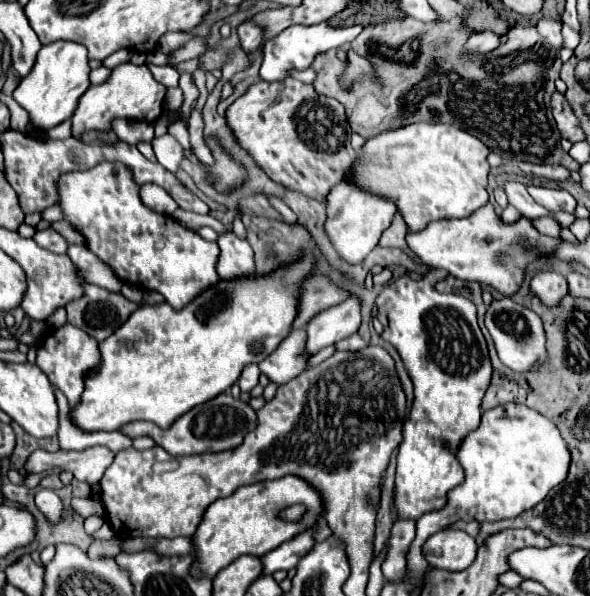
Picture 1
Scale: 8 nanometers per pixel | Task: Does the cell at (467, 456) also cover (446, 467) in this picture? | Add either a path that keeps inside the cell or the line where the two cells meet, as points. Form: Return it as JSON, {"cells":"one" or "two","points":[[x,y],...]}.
{"cells":"two","points":[[442,507],[446,504],[447,494],[464,481],[464,470],[461,470],[456,459],[457,448],[472,431],[475,431],[480,426],[481,419]]}

